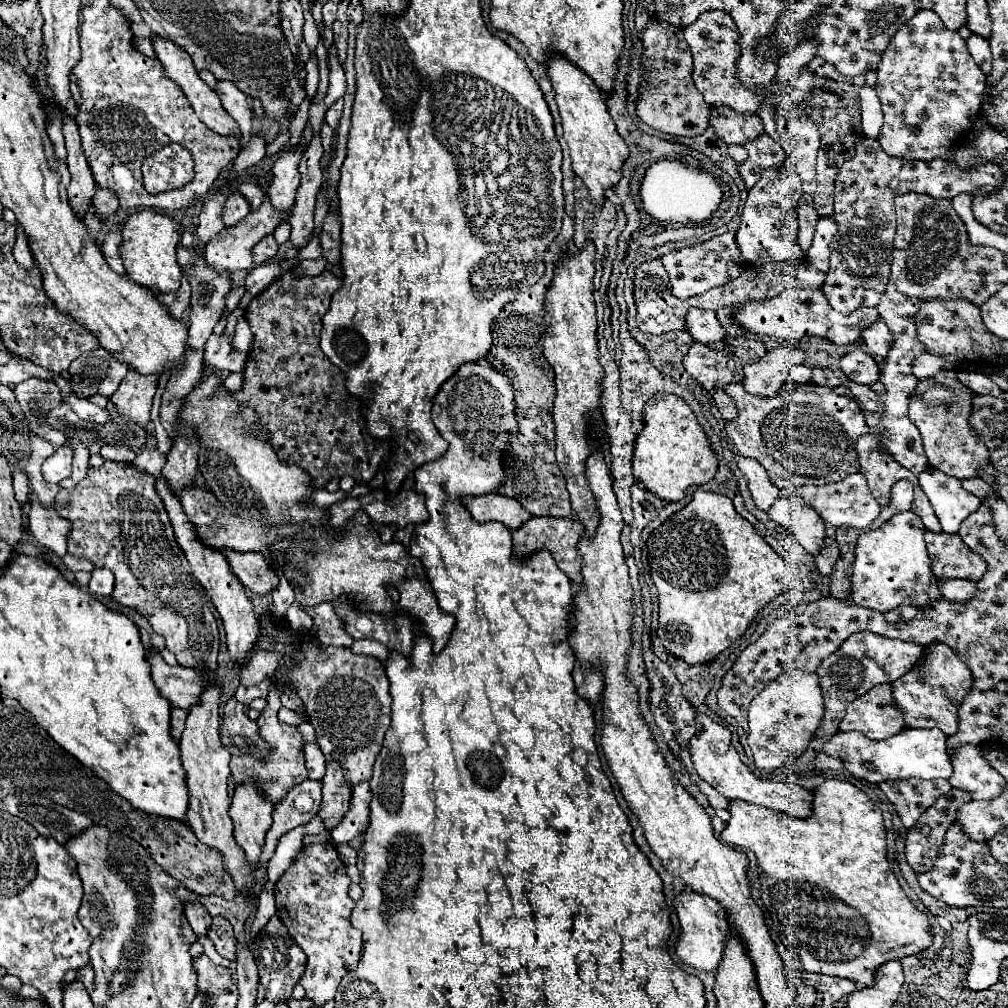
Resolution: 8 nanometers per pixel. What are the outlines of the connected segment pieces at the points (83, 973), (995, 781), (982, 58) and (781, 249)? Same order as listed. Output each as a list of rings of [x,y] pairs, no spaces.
[[[90,964],[84,966],[84,968],[80,968],[78,974],[76,974],[76,978],[80,978],[80,982],[82,982],[90,992],[94,990],[94,968],[90,968]]]
[[[960,746],[952,758],[954,774],[948,780],[954,788],[970,792],[972,800],[992,800],[1002,794],[1006,780],[980,754],[978,746]]]
[[[970,36],[968,38],[968,50],[974,58],[974,62],[982,68],[984,74],[990,72],[992,68],[992,56],[990,56],[990,44],[988,44],[988,38],[982,38],[982,36]]]
[[[786,166],[770,168],[748,192],[748,200],[742,210],[742,222],[736,232],[736,244],[742,258],[750,264],[802,260],[804,252],[798,244],[798,200],[802,196],[800,178]]]

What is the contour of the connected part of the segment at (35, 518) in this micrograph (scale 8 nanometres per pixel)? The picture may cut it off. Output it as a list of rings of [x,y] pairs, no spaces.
[[[28,496],[32,502],[30,510],[30,532],[32,536],[46,548],[50,548],[56,556],[66,554],[66,536],[70,536],[70,522],[62,520],[58,512],[54,512],[52,506],[44,506],[32,496]]]

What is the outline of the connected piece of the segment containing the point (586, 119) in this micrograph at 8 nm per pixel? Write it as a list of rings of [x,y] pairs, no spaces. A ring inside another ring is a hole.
[[[546,56],[546,72],[556,92],[556,104],[562,116],[564,140],[570,148],[572,170],[588,186],[590,196],[602,202],[606,188],[612,188],[620,180],[620,168],[628,158],[628,148],[620,138],[612,116],[606,110],[600,88],[580,68],[574,68],[564,56]]]

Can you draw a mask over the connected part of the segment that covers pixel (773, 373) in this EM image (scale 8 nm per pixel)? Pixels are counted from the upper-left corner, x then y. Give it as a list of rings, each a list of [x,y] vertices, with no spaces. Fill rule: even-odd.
[[[784,346],[768,350],[758,364],[746,366],[746,376],[742,386],[752,396],[770,398],[782,390],[782,384],[788,382],[788,370],[794,364],[804,364],[806,354],[800,348]]]

